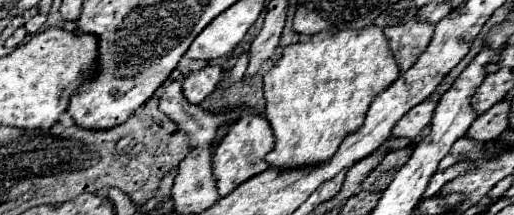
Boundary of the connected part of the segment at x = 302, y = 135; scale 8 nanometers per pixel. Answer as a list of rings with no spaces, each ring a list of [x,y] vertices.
[[[381,27],[317,33],[305,43],[289,45],[265,79],[265,117],[275,133],[275,147],[265,161],[271,169],[327,163],[341,141],[359,131],[371,101],[399,77]]]

